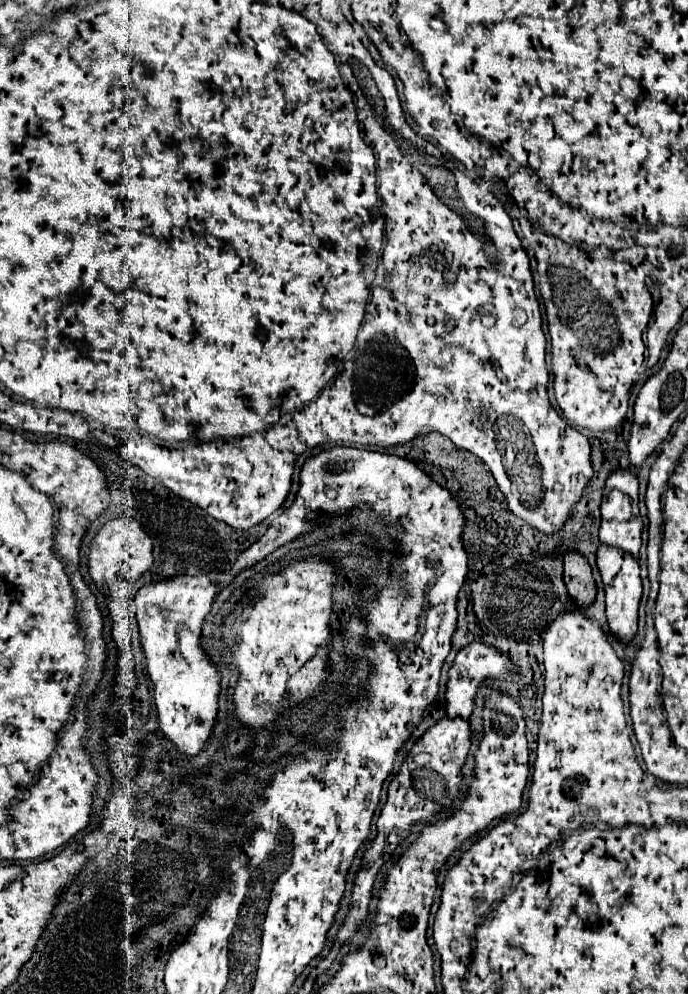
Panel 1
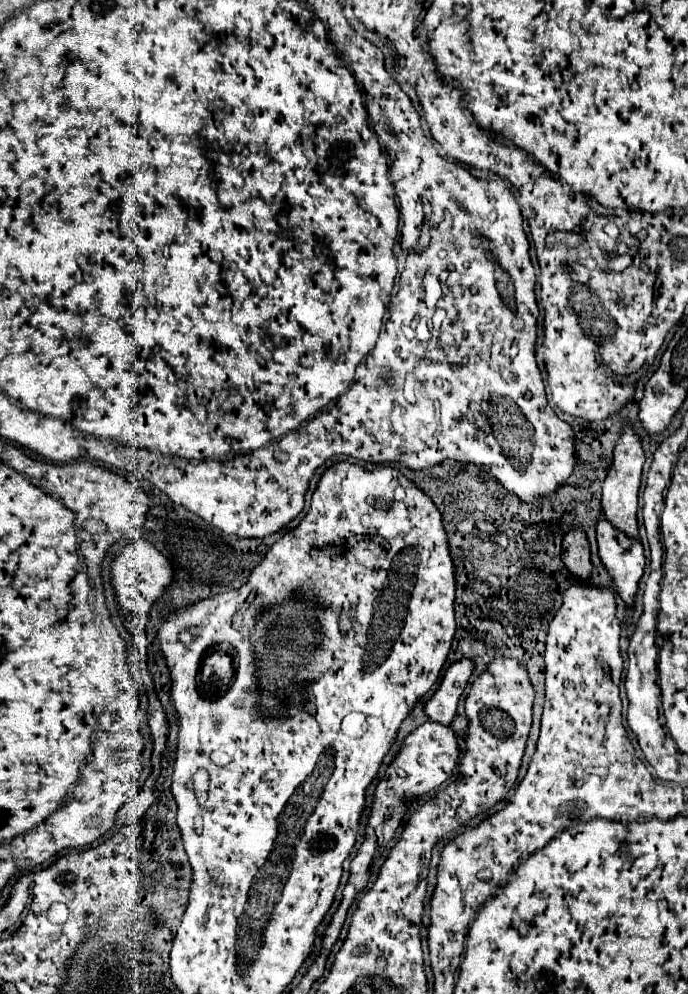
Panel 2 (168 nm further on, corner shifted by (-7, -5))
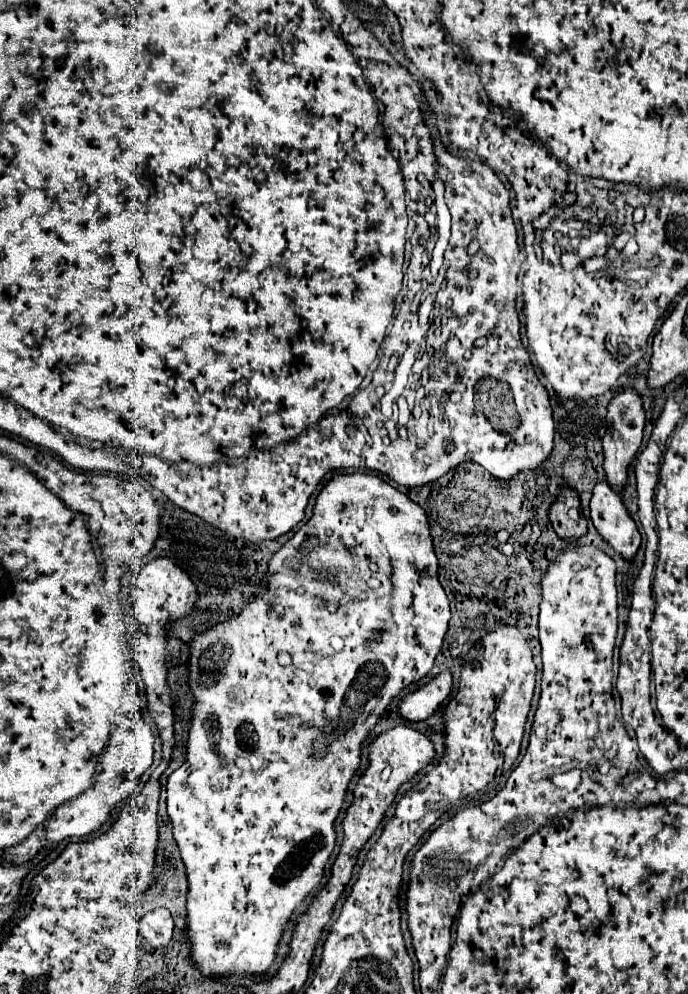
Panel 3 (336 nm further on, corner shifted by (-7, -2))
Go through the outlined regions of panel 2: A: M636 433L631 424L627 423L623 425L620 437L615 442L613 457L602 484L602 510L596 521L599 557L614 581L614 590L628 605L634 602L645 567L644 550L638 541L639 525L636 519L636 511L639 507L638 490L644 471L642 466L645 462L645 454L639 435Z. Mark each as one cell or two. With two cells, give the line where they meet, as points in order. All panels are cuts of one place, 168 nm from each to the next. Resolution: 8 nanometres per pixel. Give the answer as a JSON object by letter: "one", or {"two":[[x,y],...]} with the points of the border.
{"A":{"two":[[602,510],[603,515],[612,524],[637,539]]}}

